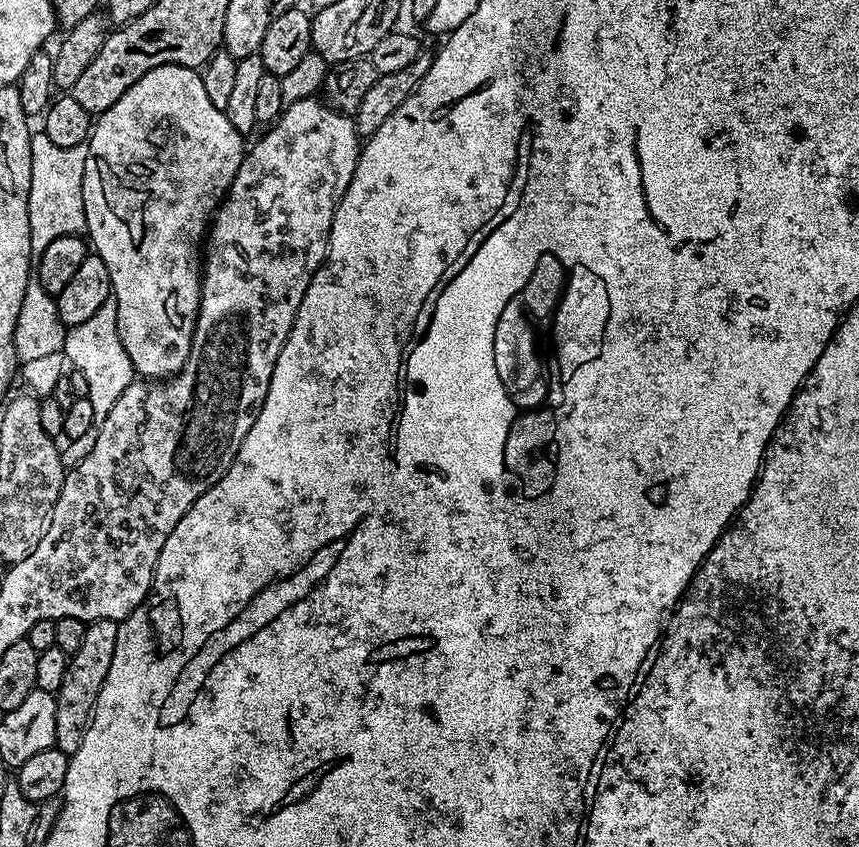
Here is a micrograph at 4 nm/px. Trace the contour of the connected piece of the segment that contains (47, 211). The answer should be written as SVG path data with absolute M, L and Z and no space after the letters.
M42 130L31 138L31 188L28 213L31 226L31 252L39 258L56 238L79 235L86 227L84 206L84 174L88 145L55 146Z

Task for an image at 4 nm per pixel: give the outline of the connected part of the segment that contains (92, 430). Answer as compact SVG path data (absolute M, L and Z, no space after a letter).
M108 296L106 302L98 308L93 317L86 322L80 323L76 327L68 328L65 338L63 353L67 363L73 369L81 371L88 383L89 394L86 397L93 407L94 422L96 425L90 426L82 437L67 441L61 449L60 457L65 469L70 469L82 462L98 440L100 433L99 425L106 420L110 410L126 390L126 386L132 384L135 379L133 364L129 355L126 354L125 347L122 346L121 338L117 330L117 300L115 296Z

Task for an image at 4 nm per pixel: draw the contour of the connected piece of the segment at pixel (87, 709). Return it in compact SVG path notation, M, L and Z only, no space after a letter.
M114 620L91 621L82 634L82 646L78 646L78 650L71 653L62 686L54 693L54 747L62 750L69 758L75 754L78 746L82 746L82 738L92 720L92 711L96 708L102 682L106 682L106 674L110 674L110 658L114 658L114 646L118 646L119 629L119 623Z

